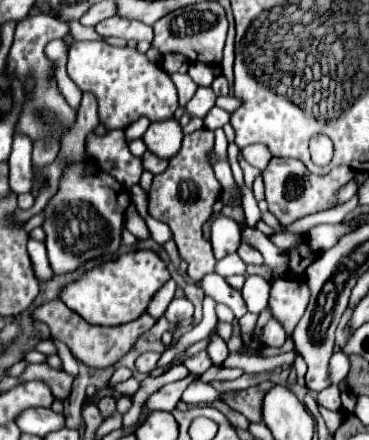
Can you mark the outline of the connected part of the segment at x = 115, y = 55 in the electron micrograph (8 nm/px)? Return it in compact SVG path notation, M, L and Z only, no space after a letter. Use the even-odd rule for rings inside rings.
M75 41L69 49L67 75L83 93L95 95L99 123L109 131L127 129L139 117L161 121L165 115L173 115L179 107L177 89L169 75L135 47L113 47L105 41Z

